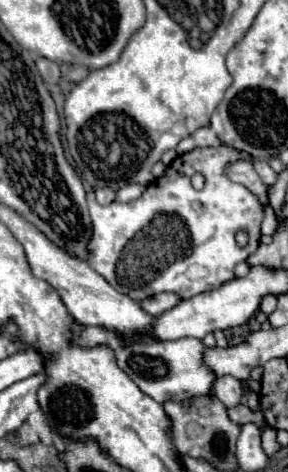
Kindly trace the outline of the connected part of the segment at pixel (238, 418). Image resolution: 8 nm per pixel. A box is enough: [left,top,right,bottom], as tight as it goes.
[227,403,255,425]

